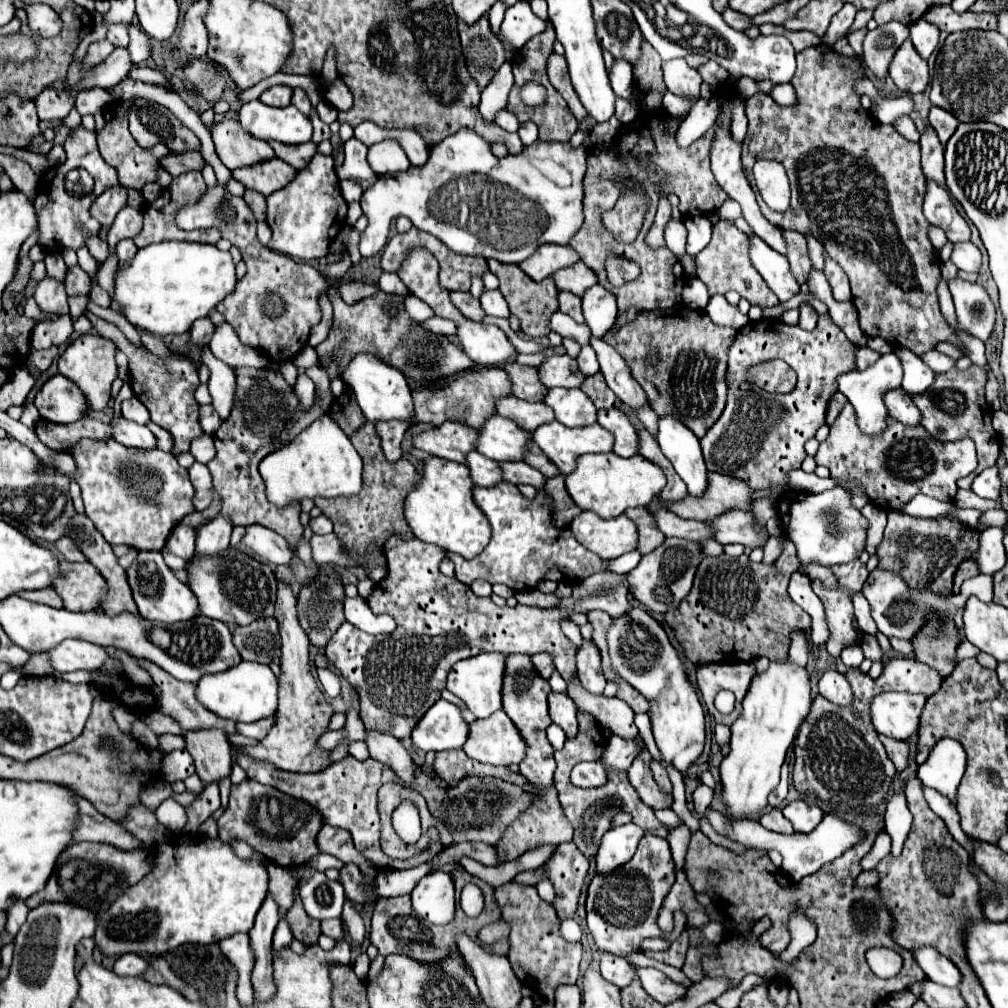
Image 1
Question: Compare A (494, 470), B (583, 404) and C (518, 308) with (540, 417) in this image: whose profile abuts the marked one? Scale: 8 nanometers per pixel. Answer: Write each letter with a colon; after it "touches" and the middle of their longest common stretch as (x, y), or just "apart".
A: apart
B: touches (551, 408)
C: apart

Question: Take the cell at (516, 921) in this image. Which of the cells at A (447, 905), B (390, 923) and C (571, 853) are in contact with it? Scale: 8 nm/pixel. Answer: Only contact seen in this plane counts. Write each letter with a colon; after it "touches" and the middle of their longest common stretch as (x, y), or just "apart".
A: apart
B: touches (497, 902)
C: touches (555, 911)

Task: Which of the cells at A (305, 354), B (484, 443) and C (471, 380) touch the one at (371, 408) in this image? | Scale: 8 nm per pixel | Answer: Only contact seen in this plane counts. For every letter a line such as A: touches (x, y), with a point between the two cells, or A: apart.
A: apart
B: apart
C: touches (413, 403)

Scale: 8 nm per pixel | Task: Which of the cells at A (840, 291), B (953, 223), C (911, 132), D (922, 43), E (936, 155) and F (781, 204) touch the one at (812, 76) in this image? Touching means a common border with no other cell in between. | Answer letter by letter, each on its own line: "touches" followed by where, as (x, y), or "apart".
A: touches (844, 272)
B: touches (926, 218)
C: touches (903, 134)
D: apart
E: touches (920, 163)
F: touches (786, 174)

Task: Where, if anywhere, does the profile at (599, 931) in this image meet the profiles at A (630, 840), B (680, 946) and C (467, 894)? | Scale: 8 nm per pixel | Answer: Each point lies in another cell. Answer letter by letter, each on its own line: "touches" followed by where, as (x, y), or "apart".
A: touches (625, 862)
B: touches (679, 936)
C: apart

